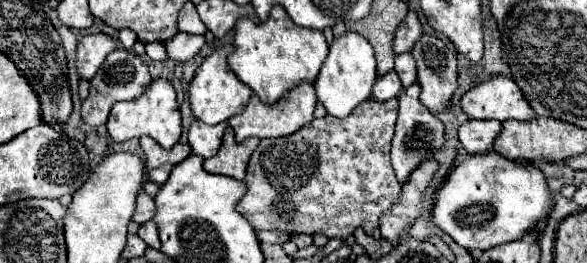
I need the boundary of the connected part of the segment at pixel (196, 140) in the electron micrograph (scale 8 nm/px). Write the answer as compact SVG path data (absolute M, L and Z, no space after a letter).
M195 120L189 128L189 134L187 134L189 144L191 144L191 154L203 156L203 158L215 156L221 146L221 138L223 138L225 128L227 128L227 122L209 126L201 120Z

